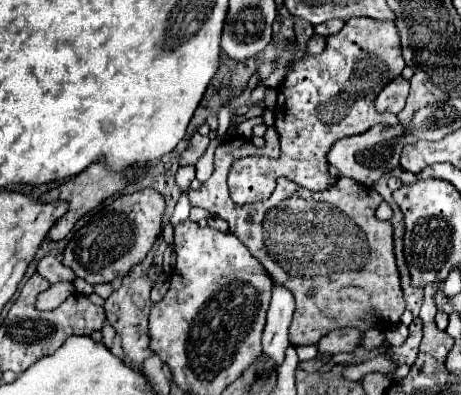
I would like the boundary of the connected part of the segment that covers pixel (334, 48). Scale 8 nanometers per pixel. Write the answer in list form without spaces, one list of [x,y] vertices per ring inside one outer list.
[[[350,18],[346,26],[334,34],[328,36],[326,50],[320,56],[308,56],[298,60],[292,70],[286,74],[286,78],[278,86],[278,100],[274,108],[274,126],[280,136],[280,156],[278,158],[264,158],[262,156],[249,156],[240,158],[232,164],[228,174],[228,188],[230,196],[236,204],[246,202],[260,202],[266,200],[272,192],[272,186],[276,184],[276,178],[284,176],[308,190],[330,190],[334,186],[336,178],[332,178],[326,170],[326,154],[332,148],[332,144],[344,136],[362,134],[374,124],[386,124],[396,126],[398,118],[394,114],[380,114],[374,108],[374,100],[378,92],[406,66],[402,58],[402,46],[398,38],[398,28],[394,22],[380,22],[372,18]]]

